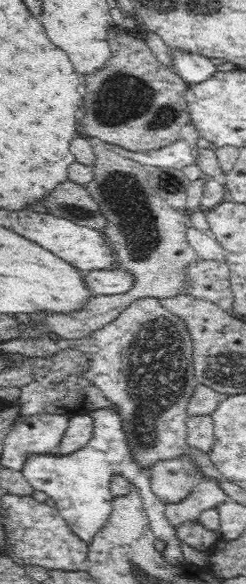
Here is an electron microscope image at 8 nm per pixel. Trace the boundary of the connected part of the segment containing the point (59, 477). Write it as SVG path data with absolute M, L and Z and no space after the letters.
M101 408L91 411L90 416L93 433L81 449L67 455L57 452L27 453L19 471L35 490L44 491L55 501L61 517L65 518L69 527L87 544L109 517L114 498L110 492L110 484L113 477L121 476L132 487L137 488L152 532L166 544L162 551L165 559L175 565L186 563L180 545L183 541L176 537L175 528L167 522L163 513L164 504L151 489L147 469L139 465L132 454L120 414L114 408Z

